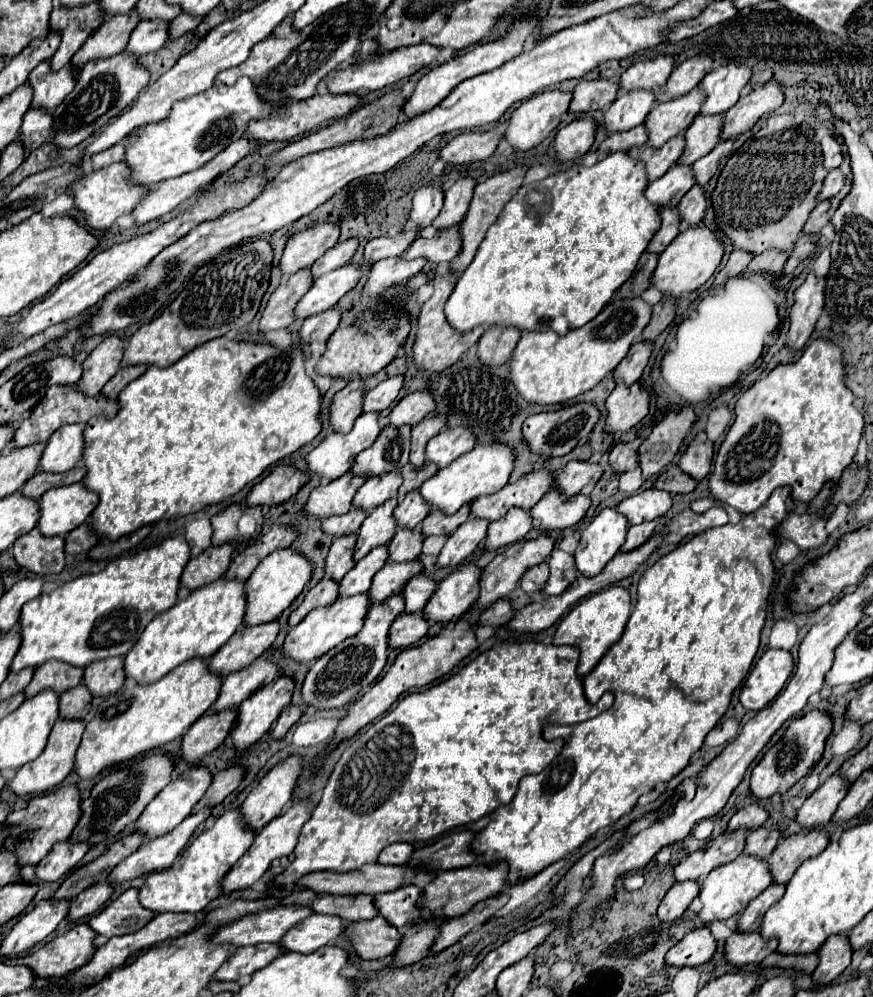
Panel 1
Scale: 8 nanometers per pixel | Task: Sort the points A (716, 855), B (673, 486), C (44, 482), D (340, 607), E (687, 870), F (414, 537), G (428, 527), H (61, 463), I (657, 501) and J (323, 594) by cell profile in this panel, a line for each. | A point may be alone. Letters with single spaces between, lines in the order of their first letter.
A E
B
C
D
F
G
H
I
J

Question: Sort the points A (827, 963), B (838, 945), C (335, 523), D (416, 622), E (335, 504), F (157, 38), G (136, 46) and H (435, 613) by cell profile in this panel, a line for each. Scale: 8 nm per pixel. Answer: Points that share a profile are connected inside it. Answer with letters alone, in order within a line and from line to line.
A B
C
D
E
F G
H

